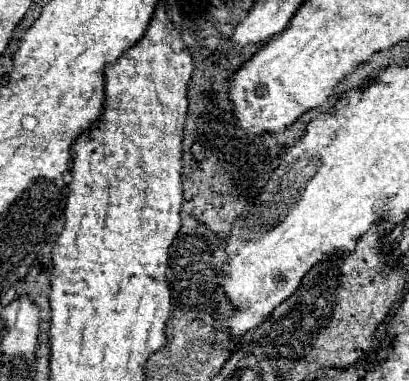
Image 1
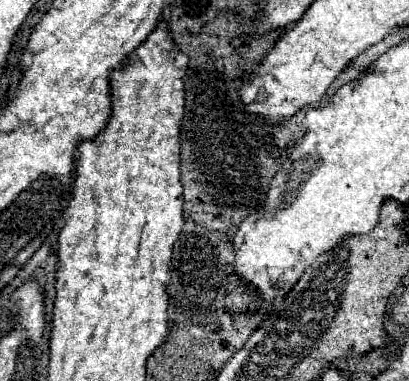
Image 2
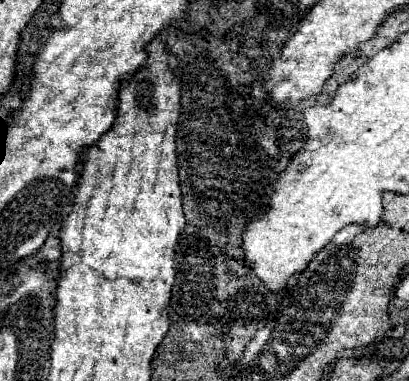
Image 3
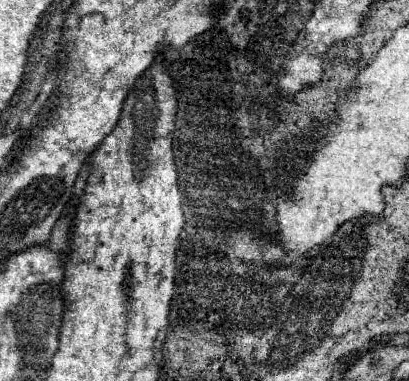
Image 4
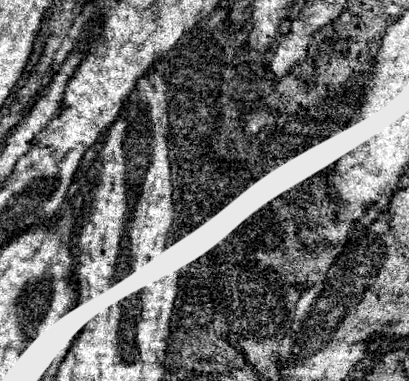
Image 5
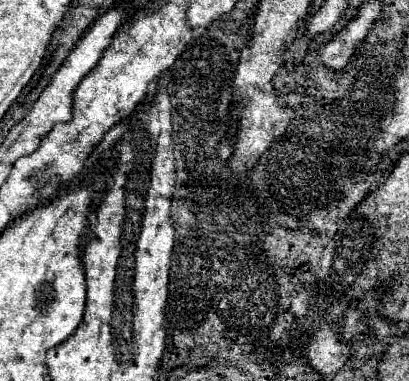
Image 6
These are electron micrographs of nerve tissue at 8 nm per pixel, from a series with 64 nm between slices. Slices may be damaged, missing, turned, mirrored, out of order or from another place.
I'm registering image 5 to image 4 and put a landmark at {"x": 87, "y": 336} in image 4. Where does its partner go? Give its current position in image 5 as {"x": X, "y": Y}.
{"x": 92, "y": 342}

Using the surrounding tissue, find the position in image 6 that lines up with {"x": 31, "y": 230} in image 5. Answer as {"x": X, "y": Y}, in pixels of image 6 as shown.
{"x": 32, "y": 231}

